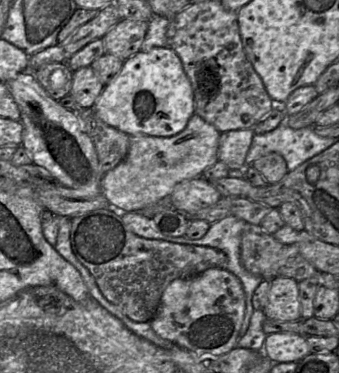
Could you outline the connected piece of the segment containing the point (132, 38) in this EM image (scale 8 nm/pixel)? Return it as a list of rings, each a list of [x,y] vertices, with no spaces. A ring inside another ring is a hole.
[[[120,19],[102,38],[105,53],[125,61],[140,51],[148,22]]]

